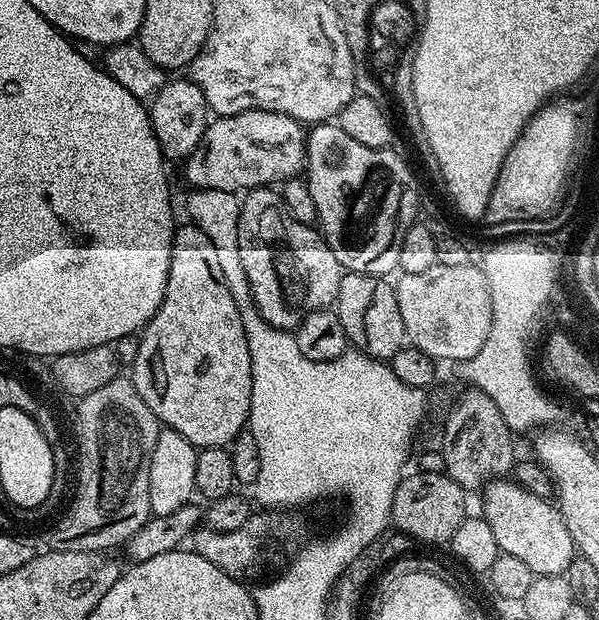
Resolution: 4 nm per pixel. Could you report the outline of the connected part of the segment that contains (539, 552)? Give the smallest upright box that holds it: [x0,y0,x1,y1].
[481,480,576,575]

